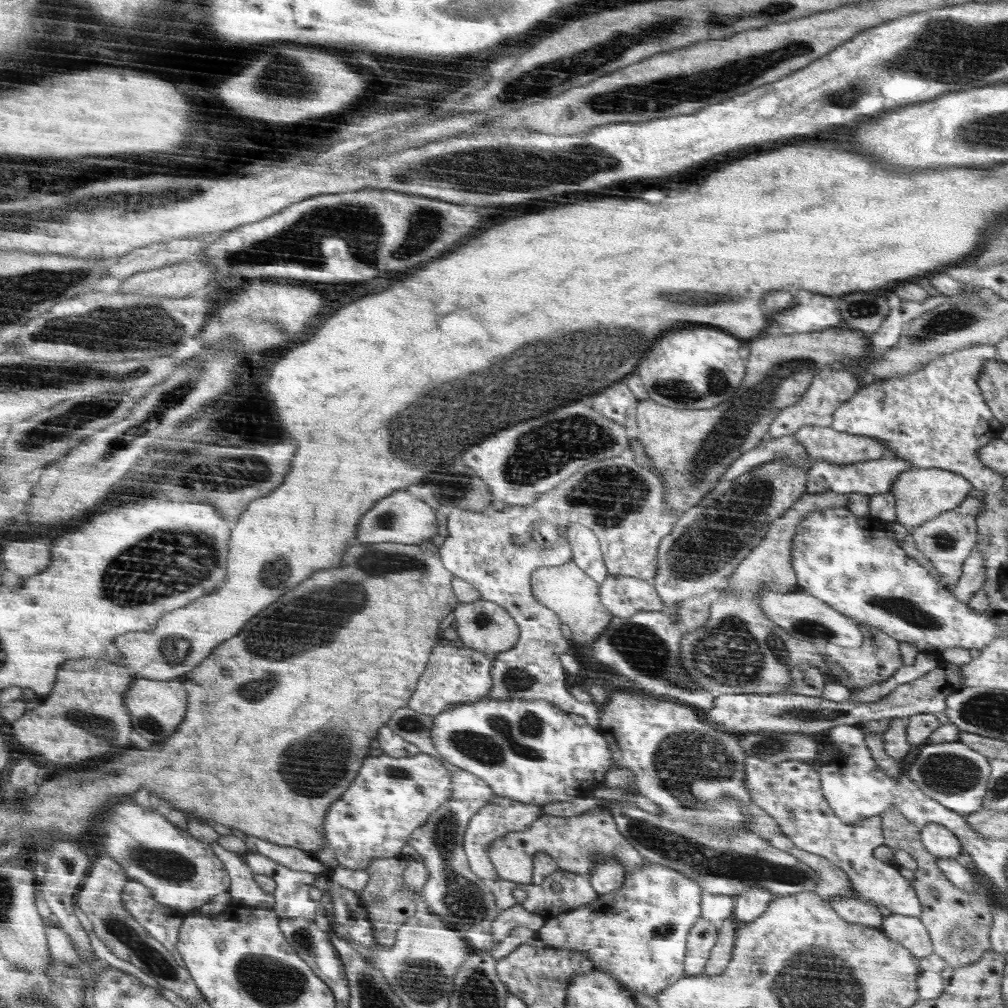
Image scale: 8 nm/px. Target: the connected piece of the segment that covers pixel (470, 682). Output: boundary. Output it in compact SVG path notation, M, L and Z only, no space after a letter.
M448 641L440 642L431 654L428 670L420 678L420 686L416 688L407 705L412 710L436 716L452 706L482 700L495 684L492 676L493 661L493 657L468 646L455 647Z

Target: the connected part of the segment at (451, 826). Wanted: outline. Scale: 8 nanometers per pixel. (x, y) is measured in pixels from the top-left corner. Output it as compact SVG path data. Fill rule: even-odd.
M451 767L451 774L453 779L451 800L440 805L440 808L431 814L427 824L420 826L410 836L410 844L423 858L428 876L425 885L419 890L419 898L424 902L426 909L443 919L450 928L467 939L472 949L489 950L496 960L499 960L514 953L521 945L535 940L537 933L526 926L517 926L502 941L496 941L492 936L492 927L500 911L496 906L495 896L489 892L489 883L480 879L475 871L471 870L463 841L471 818L489 804L496 794L489 783L472 773Z

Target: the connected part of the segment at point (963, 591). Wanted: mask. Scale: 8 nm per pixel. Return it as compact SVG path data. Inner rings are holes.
M975 546L974 552L963 565L963 574L959 578L959 584L948 588L962 603L970 602L974 592L981 588L987 580L987 559L983 556L980 546Z

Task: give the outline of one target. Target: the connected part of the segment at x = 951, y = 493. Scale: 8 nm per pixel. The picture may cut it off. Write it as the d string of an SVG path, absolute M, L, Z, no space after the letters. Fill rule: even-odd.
M912 467L908 471L902 472L890 486L889 492L894 495L896 504L894 522L904 526L908 533L912 533L916 528L940 516L943 512L958 507L969 496L972 489L972 484L964 476L954 472Z

